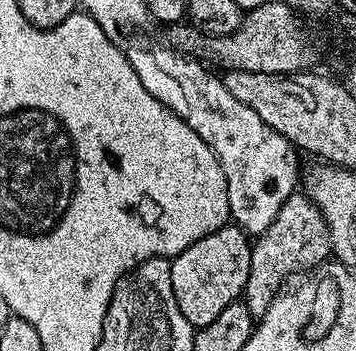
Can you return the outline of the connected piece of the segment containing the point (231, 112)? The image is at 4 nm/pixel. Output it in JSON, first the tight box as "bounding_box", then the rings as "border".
{"bounding_box":[124,37,300,235],"border":[[[138,37],[132,38],[124,45],[124,56],[128,63],[132,63],[132,71],[140,75],[140,83],[144,83],[148,93],[160,99],[160,103],[164,103],[164,107],[168,107],[180,119],[184,119],[184,123],[188,123],[188,127],[192,127],[192,131],[196,131],[196,135],[200,135],[200,139],[204,139],[204,143],[208,143],[208,147],[216,155],[224,171],[224,179],[228,183],[228,207],[233,224],[243,229],[247,235],[268,231],[272,219],[276,219],[280,207],[284,207],[288,195],[296,191],[300,181],[299,154],[295,146],[291,145],[288,139],[284,139],[284,135],[268,127],[268,123],[264,123],[264,119],[260,119],[260,115],[256,115],[252,107],[244,107],[244,103],[240,103],[240,99],[236,99],[232,91],[228,91],[225,80],[209,73],[214,71],[207,68],[203,62],[162,43],[150,49],[149,43],[141,41]]]}

